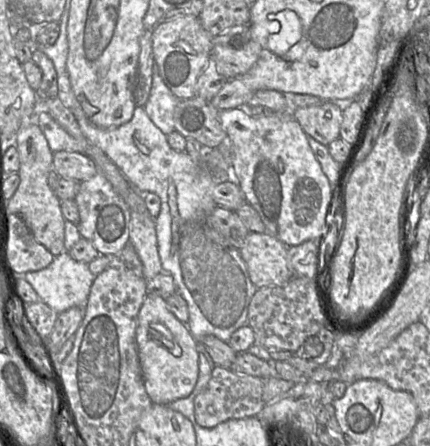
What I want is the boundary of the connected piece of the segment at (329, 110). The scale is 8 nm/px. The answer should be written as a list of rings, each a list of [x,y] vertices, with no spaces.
[[[325,101],[321,105],[297,108],[294,119],[304,132],[323,145],[339,138],[342,108],[339,103]]]

